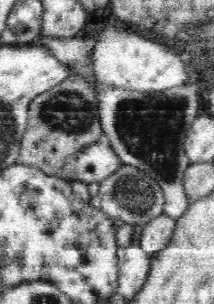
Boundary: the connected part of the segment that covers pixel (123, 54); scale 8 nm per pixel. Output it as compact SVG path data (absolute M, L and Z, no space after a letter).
M105 25L94 37L97 42L91 59L94 75L99 83L141 92L163 92L189 83L185 63L173 49L131 30L127 33L125 28Z

